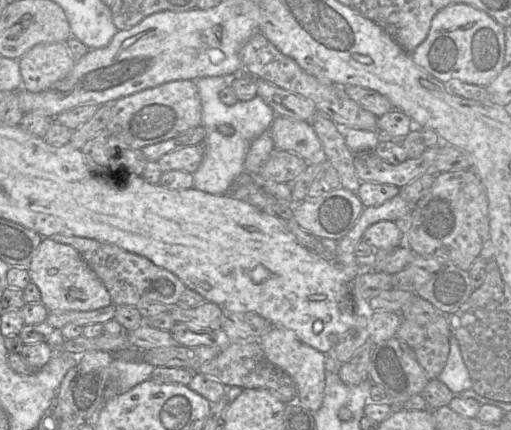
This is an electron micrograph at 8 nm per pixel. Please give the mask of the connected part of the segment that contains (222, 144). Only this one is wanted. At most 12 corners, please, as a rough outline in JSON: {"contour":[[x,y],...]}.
{"contour":[[231,77],[194,82],[206,130],[193,187],[223,195],[276,114],[260,96],[234,105]]}

